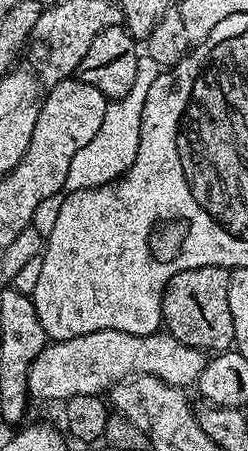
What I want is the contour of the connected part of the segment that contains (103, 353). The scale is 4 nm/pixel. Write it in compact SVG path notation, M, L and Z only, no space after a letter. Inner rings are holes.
M96 330L80 338L55 340L32 362L28 374L28 392L38 400L65 402L76 394L109 393L114 385L132 376L155 376L183 390L197 385L208 356L200 348L180 342L169 331L159 330L147 336L124 334L120 330Z

